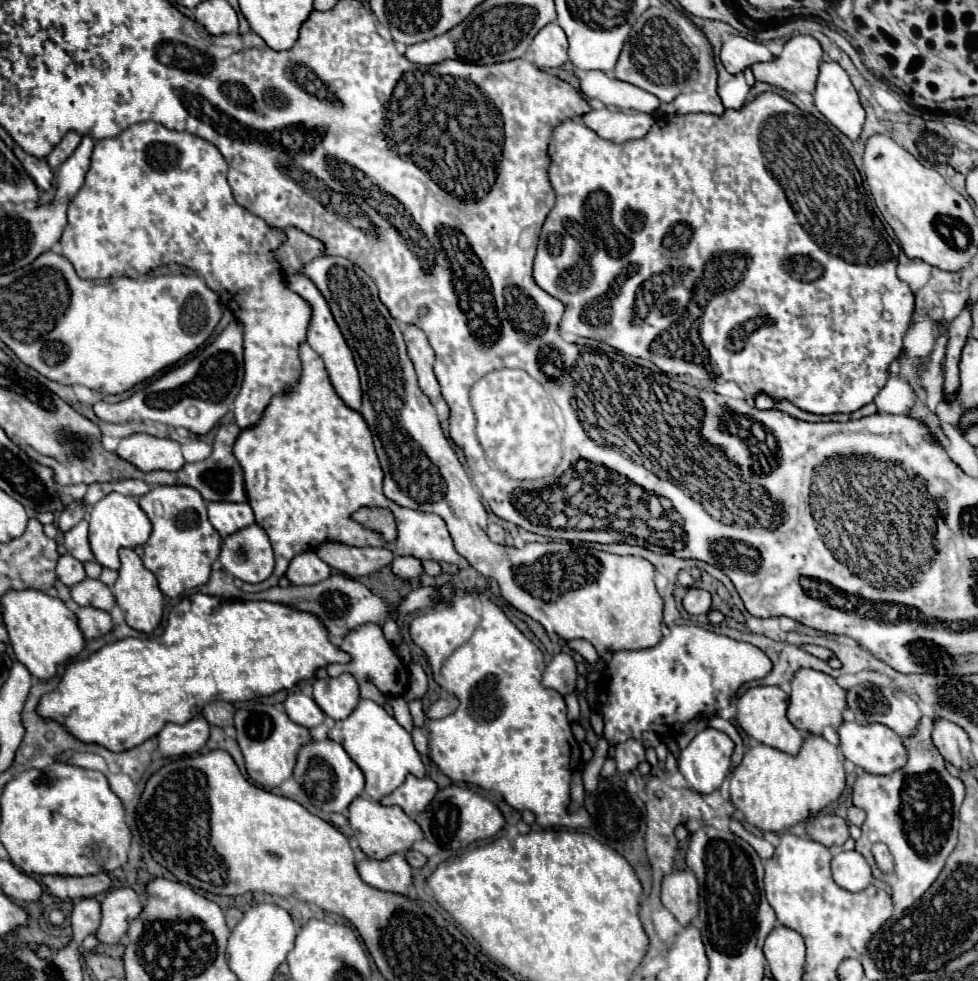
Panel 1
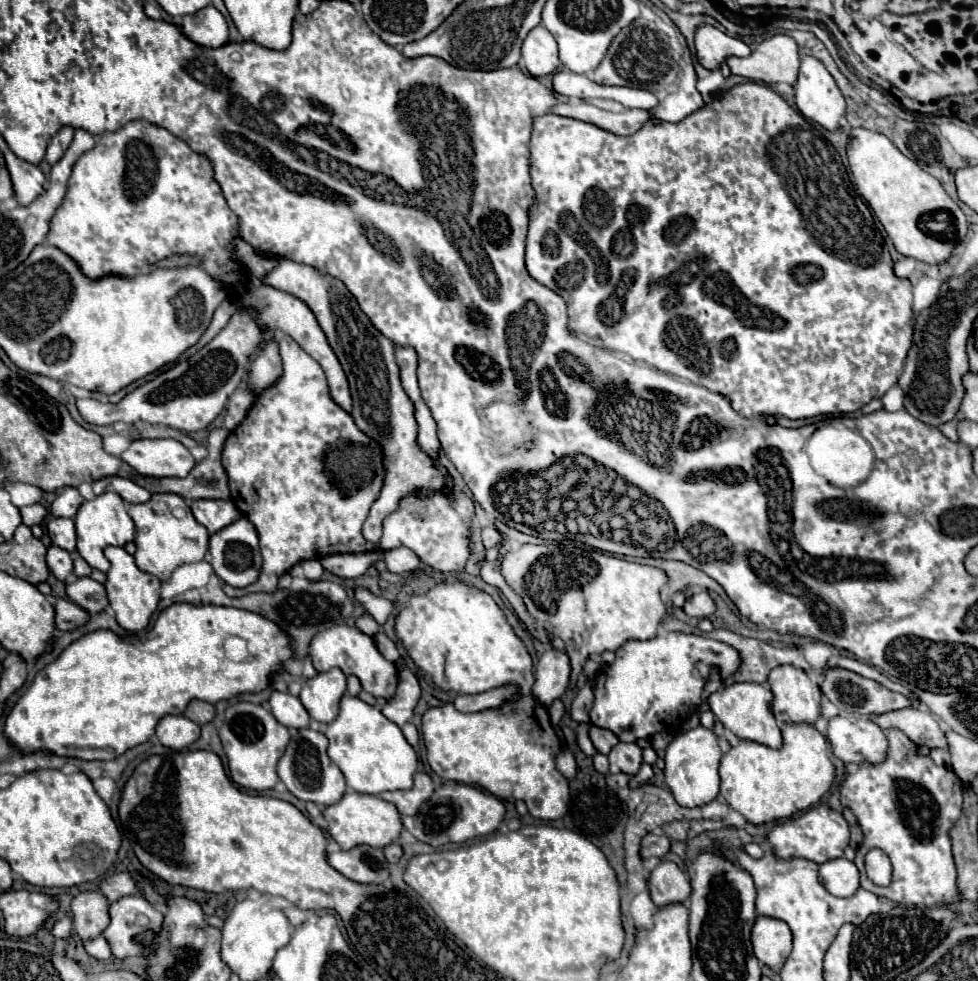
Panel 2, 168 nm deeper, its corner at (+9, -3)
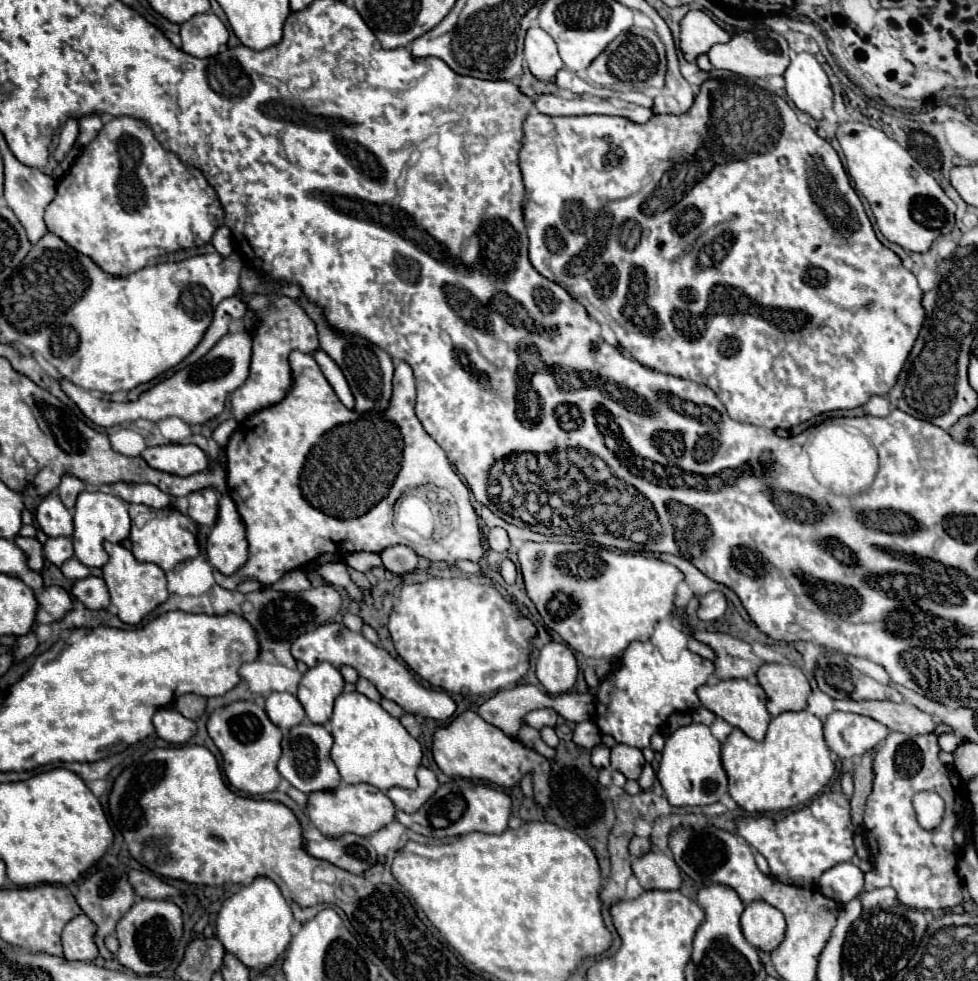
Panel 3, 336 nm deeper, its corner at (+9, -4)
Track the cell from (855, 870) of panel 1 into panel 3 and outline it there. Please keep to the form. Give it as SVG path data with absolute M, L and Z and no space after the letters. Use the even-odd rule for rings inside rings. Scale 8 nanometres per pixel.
M840 862L822 874L818 892L838 904L846 904L864 892L864 872L852 862Z

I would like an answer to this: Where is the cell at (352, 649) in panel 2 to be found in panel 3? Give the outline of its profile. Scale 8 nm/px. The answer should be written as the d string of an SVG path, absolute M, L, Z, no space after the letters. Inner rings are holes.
M336 622L324 624L318 626L314 632L306 632L298 636L292 644L292 656L296 660L306 662L310 668L316 666L318 662L330 662L336 668L352 666L362 678L370 680L384 698L394 700L408 714L438 720L438 722L448 722L456 714L456 702L446 692L424 688L404 664L394 660L384 648L368 642L360 632L348 630L344 624L336 624Z

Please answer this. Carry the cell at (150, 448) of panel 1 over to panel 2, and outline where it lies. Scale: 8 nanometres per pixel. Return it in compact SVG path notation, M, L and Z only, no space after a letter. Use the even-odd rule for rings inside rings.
M136 439L120 455L132 469L146 477L186 477L194 467L188 449L176 439Z

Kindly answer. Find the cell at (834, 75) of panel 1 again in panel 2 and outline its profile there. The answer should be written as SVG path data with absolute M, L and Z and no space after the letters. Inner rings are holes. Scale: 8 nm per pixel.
M804 55L796 81L796 107L828 131L838 131L846 115L846 101L828 73L828 69L814 57Z

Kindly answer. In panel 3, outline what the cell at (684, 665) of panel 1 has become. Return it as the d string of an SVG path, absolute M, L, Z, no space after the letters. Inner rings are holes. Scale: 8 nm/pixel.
M632 642L616 670L600 682L596 694L596 724L602 734L612 734L616 742L644 750L650 746L652 734L666 724L670 714L700 708L696 688L706 684L710 674L712 662L690 650L682 650L680 656L670 662L662 658L652 642Z

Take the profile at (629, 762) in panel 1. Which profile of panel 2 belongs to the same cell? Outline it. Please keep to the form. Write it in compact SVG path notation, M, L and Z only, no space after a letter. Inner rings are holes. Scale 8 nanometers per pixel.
M618 743L608 753L610 773L628 773L636 775L642 765L642 749L636 743Z

